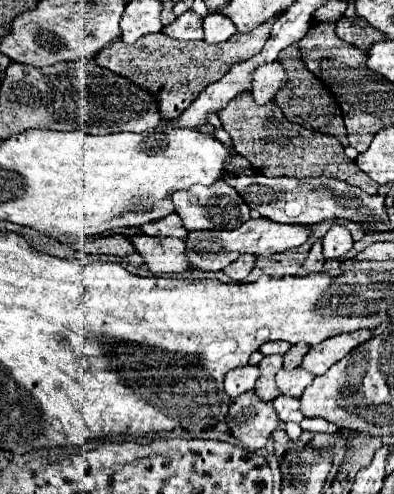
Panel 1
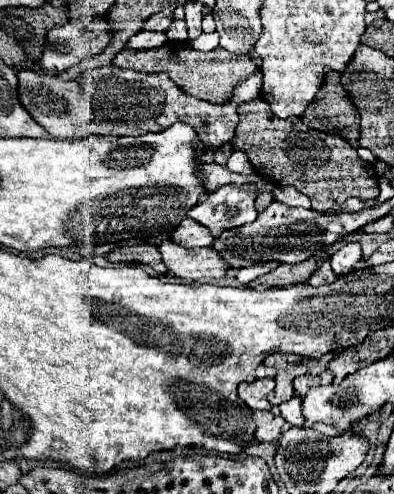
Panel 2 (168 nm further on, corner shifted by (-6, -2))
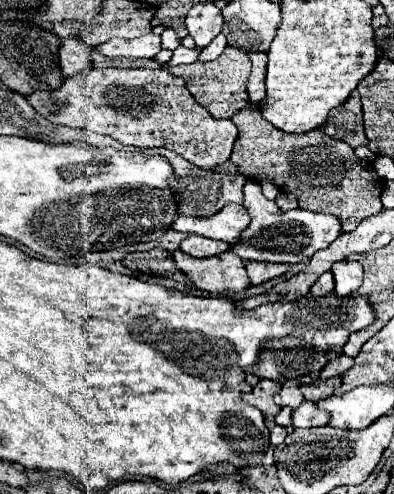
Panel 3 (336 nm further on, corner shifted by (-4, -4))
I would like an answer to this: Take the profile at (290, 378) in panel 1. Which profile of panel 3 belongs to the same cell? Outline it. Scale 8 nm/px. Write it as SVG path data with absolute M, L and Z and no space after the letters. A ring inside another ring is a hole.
M340 376L336 378L328 378L328 380L316 380L312 384L302 384L302 394L306 400L312 400L312 402L318 402L322 398L330 398L334 394L334 390L342 384Z

